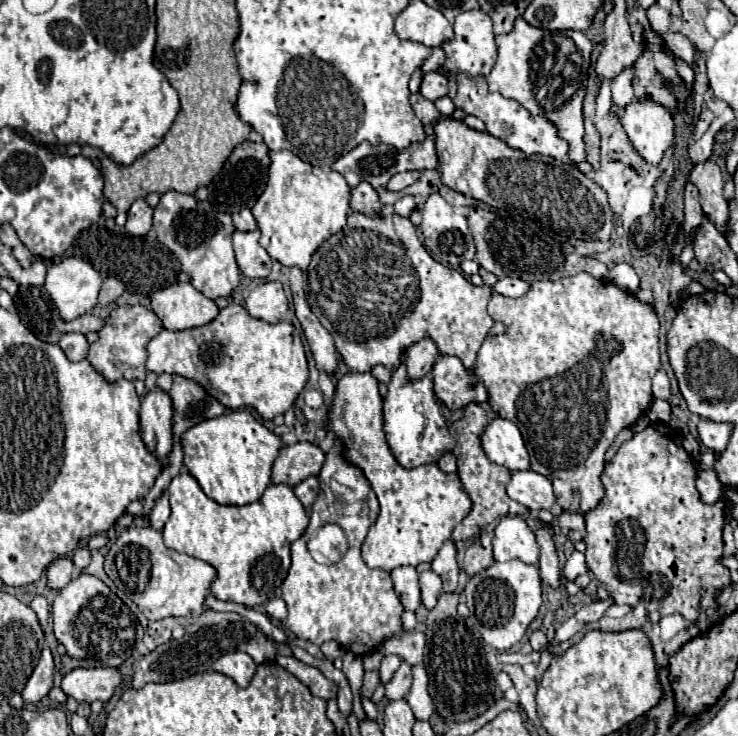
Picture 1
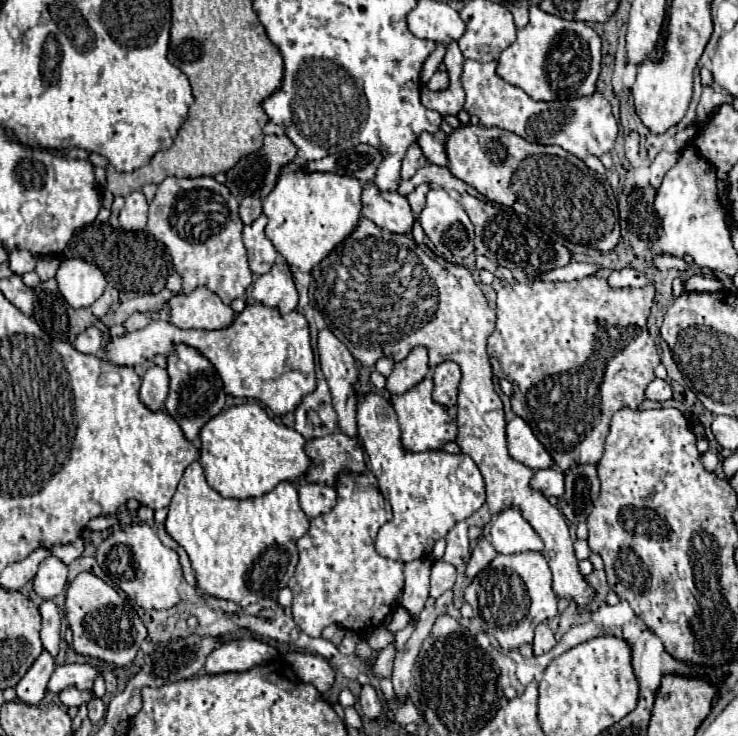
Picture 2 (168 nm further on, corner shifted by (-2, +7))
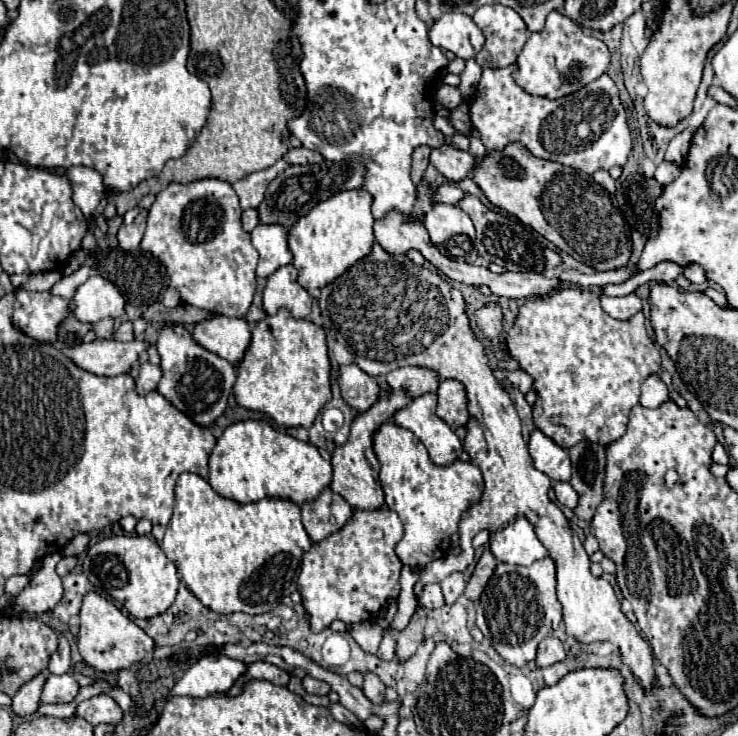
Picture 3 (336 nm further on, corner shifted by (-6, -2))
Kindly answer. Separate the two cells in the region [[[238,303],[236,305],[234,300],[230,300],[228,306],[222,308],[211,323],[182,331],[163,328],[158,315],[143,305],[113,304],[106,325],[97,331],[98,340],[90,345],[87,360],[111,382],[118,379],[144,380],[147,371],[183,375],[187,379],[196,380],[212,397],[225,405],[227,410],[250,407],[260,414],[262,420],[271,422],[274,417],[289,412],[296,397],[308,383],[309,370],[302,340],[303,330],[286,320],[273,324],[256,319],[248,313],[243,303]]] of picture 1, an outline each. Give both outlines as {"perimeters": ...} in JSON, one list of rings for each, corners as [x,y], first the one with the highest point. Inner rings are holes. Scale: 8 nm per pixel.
{"perimeters":[[[[230,300],[227,307],[222,308],[218,317],[202,327],[194,327],[182,331],[162,331],[148,341],[146,345],[146,370],[156,374],[168,373],[183,375],[187,379],[196,380],[206,391],[218,399],[227,410],[241,408],[255,409],[262,420],[271,422],[278,415],[289,412],[296,401],[296,397],[308,383],[308,363],[304,343],[303,330],[294,327],[286,320],[279,323],[268,323],[262,319],[252,317],[243,303],[239,305]]],[[[113,304],[106,325],[97,331],[98,340],[90,345],[87,360],[108,381],[118,381],[118,379],[133,381],[136,378],[144,380],[147,372],[145,367],[146,345],[152,336],[162,331],[162,328],[158,315],[143,305],[118,306]]]]}

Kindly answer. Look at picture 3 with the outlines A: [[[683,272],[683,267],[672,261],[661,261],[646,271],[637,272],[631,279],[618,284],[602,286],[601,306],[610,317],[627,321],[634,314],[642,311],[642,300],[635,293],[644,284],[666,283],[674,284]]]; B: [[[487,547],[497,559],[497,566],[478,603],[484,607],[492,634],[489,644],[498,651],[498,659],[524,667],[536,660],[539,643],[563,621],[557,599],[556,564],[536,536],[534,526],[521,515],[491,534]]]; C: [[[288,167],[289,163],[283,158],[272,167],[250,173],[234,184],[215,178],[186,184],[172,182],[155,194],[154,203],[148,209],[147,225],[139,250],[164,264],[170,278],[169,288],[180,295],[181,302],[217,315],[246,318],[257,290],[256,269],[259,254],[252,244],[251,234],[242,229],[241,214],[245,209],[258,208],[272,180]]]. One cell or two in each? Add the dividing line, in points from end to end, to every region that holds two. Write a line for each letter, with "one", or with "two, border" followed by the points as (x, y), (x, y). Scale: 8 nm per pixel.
A: two, border (634, 293), (631, 292), (622, 296), (601, 295)
B: two, border (548, 556), (527, 565), (497, 562)
C: two, border (232, 184), (231, 187), (238, 197), (238, 204), (243, 209)

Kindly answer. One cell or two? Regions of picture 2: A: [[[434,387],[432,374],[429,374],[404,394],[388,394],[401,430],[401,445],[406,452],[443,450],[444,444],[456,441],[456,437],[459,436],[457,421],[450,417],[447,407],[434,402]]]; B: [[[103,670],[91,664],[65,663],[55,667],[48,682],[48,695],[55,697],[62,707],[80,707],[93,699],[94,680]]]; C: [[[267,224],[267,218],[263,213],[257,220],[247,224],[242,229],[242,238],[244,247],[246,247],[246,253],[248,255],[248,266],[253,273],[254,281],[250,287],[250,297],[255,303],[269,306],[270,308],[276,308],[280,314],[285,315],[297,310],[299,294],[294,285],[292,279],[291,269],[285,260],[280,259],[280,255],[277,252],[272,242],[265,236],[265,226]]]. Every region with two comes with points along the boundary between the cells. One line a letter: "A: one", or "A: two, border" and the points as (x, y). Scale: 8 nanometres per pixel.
A: one
B: two, border (91, 691), (82, 691), (73, 686), (62, 689), (54, 696)
C: two, border (280, 259), (267, 271), (256, 277)

